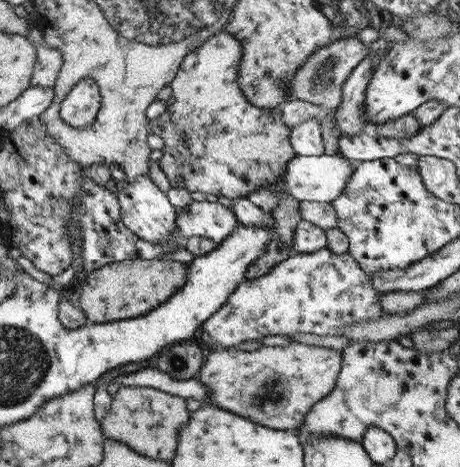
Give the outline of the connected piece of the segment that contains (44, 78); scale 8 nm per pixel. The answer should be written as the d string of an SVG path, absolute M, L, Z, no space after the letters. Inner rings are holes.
M33 24L29 25L27 38L36 49L36 60L30 75L30 85L52 89L63 59L61 59L59 51L55 51L55 48L51 49L44 44L41 30Z

